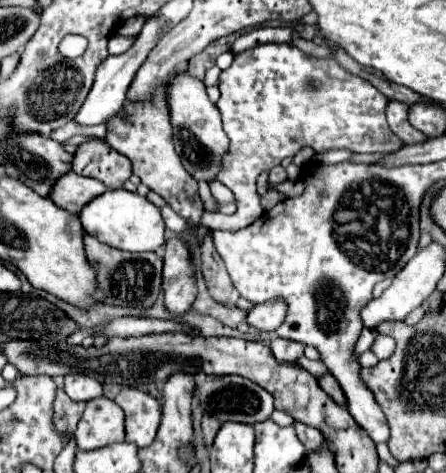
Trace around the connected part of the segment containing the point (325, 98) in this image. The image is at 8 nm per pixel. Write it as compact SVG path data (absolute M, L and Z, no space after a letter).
M266 43L266 45L256 45L256 47L252 47L252 49L244 51L244 53L238 53L236 59L234 59L234 63L232 63L232 67L230 67L228 71L222 71L222 75L220 75L220 93L222 93L222 97L218 99L216 107L218 107L220 113L222 113L222 123L224 123L224 131L226 131L226 135L228 135L228 139L230 139L230 149L228 149L228 155L224 157L224 167L222 167L222 171L218 173L218 181L232 189L232 193L236 195L236 207L238 207L238 209L236 209L234 215L230 216L221 216L221 213L218 212L204 212L204 215L200 220L200 225L210 227L212 231L214 231L214 229L238 231L238 229L244 229L244 227L248 227L250 223L254 223L254 221L262 215L260 197L256 197L256 177L258 177L262 171L270 171L272 167L280 165L282 159L296 155L304 145L310 145L310 147L316 149L316 151L342 149L342 147L344 147L344 149L350 149L350 151L354 151L354 153L398 151L398 149L402 147L400 139L390 131L390 127L388 127L388 123L386 123L386 97L384 97L378 89L374 89L368 81L364 81L364 79L360 79L360 77L356 77L356 75L344 71L334 59L318 59L318 57L310 57L310 55L302 53L298 47L294 47L294 45L284 45L284 43Z

